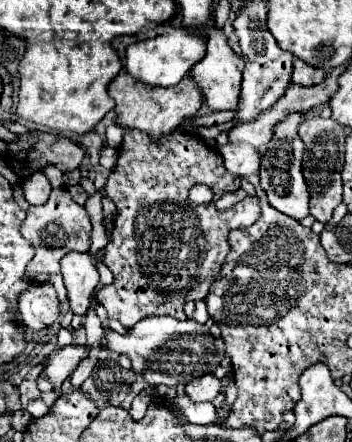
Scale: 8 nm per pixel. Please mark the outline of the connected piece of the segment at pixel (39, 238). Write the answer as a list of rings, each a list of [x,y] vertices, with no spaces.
[[[56,188],[52,190],[50,198],[46,204],[42,206],[30,206],[28,216],[22,224],[22,234],[24,238],[34,246],[36,254],[34,258],[28,262],[26,274],[28,276],[46,276],[48,282],[52,282],[52,286],[58,292],[60,302],[66,300],[66,288],[64,288],[64,280],[62,280],[62,272],[60,272],[60,258],[68,252],[84,252],[88,250],[88,214],[84,212],[84,208],[80,204],[76,204],[68,190]]]

